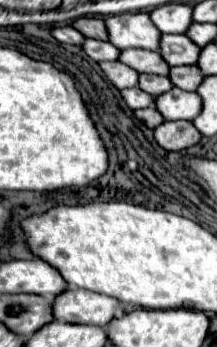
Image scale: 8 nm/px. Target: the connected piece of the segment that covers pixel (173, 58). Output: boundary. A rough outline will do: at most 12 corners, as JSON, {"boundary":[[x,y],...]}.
{"boundary":[[163,34],[161,56],[171,66],[195,64],[199,48],[187,34]]}

